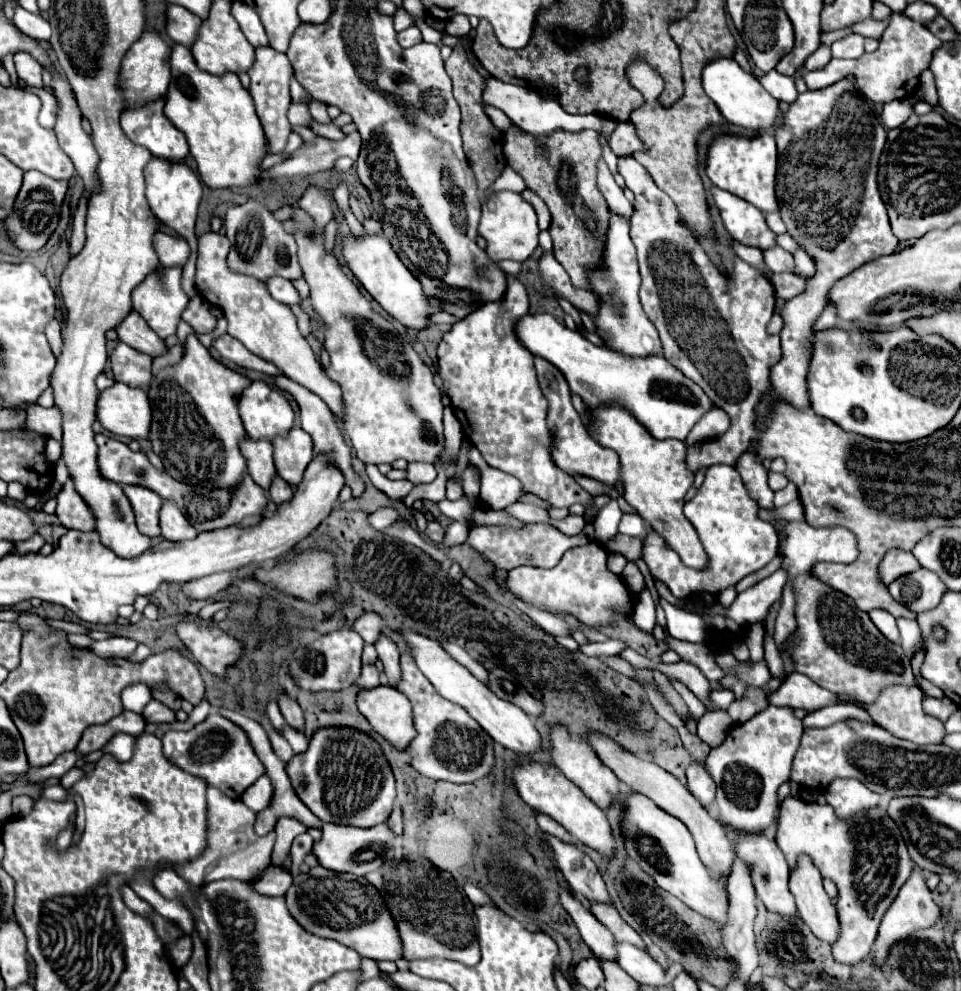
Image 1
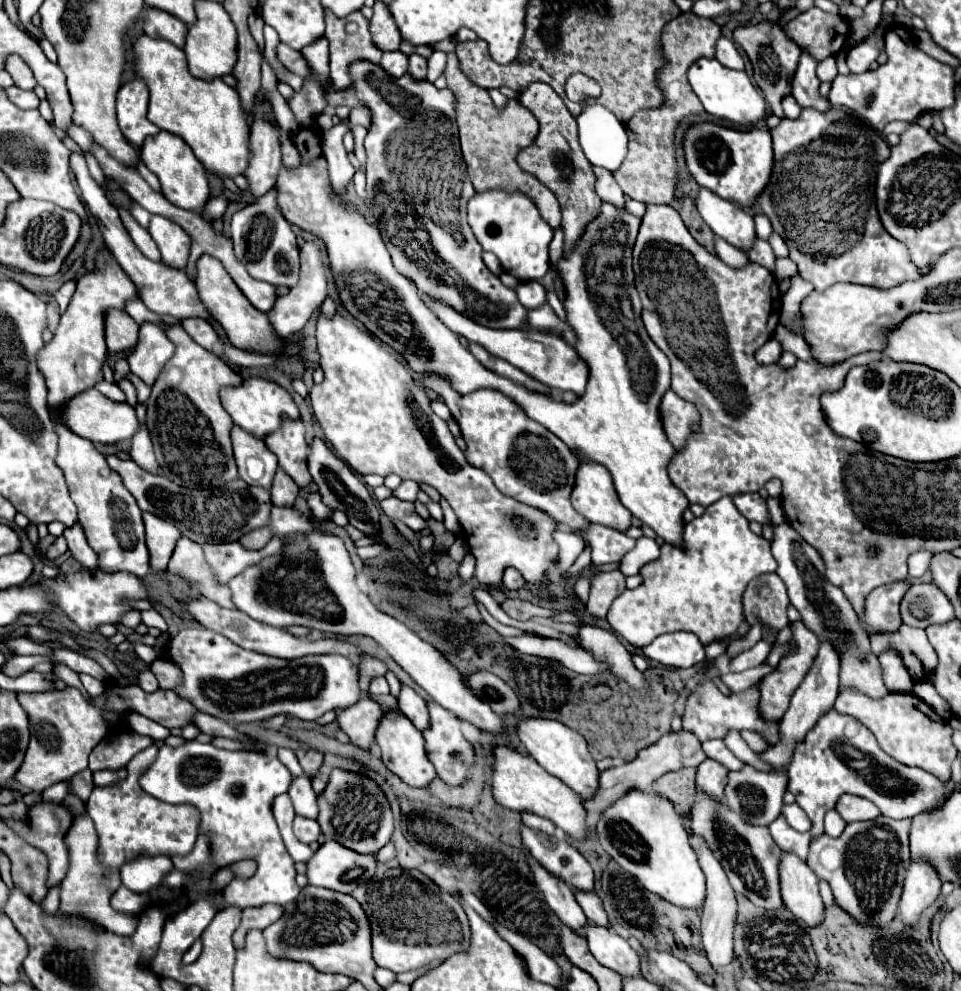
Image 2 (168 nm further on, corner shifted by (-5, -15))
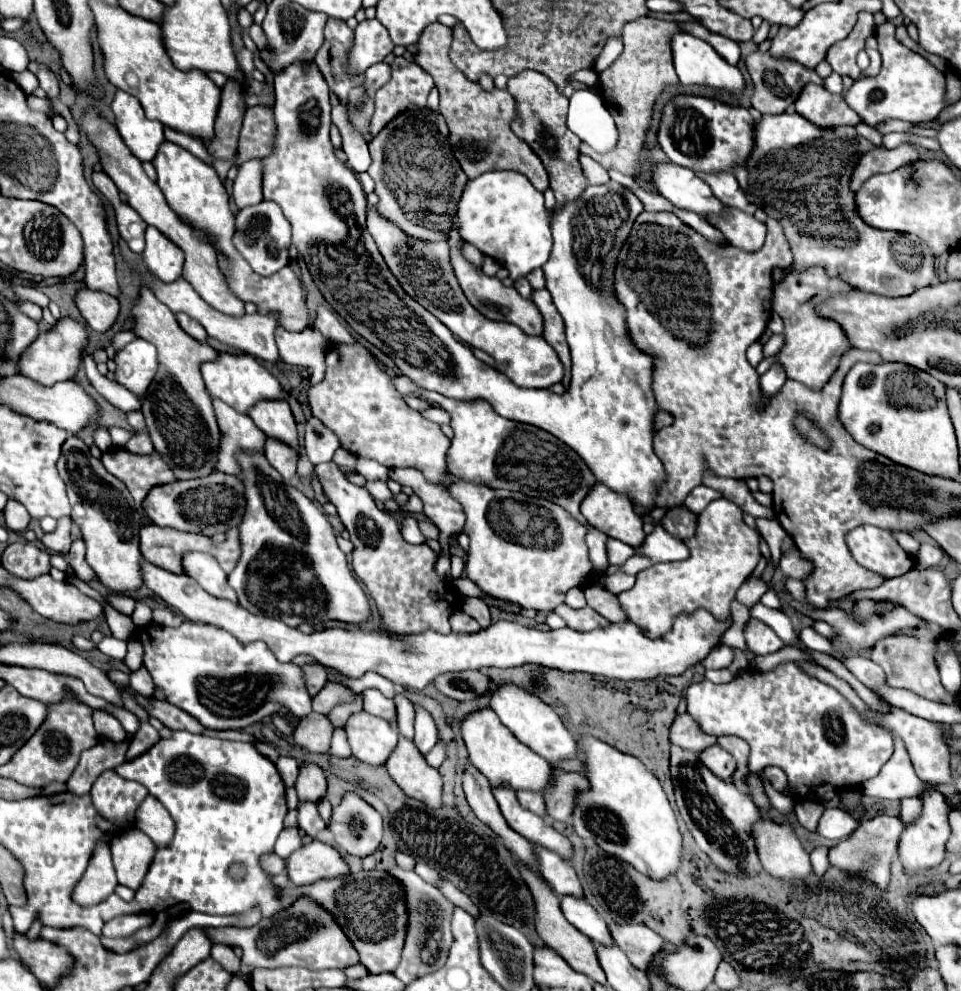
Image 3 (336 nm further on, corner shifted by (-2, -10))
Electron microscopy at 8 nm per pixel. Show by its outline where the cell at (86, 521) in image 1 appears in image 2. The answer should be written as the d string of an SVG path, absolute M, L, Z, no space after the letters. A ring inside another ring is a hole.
M76 523L74 527L66 529L64 531L64 537L66 537L66 543L68 543L68 549L72 553L72 557L86 569L94 569L98 565L98 559L96 559L96 553L92 551L92 547L88 545L86 537L82 537L82 527Z

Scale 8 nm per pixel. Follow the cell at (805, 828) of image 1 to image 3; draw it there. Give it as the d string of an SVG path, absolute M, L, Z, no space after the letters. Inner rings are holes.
M911 796L911 798L903 798L901 816L877 814L869 820L861 820L859 826L843 842L829 848L829 856L827 856L829 864L851 876L865 878L879 890L887 890L891 860L893 860L893 854L897 852L901 830L905 830L905 822L913 822L913 818L917 818L917 814L921 814L921 796Z

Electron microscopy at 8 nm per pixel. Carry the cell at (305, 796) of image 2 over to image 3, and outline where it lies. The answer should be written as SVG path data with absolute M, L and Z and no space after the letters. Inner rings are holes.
M299 802L297 822L299 822L299 828L303 828L311 838L315 838L325 828L325 822L319 816L317 806L313 806L313 802Z

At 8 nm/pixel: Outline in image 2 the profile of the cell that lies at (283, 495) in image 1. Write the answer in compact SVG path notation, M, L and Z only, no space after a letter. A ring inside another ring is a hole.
M278 467L272 489L270 489L272 503L280 505L280 507L282 505L294 505L294 499L298 497L298 491L300 491L300 487L292 479L288 479L288 475Z

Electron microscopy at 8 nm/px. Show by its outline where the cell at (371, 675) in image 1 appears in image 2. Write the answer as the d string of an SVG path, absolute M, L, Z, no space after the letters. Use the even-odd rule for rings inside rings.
M362 699L352 707L340 711L338 725L350 737L350 743L368 751L374 745L376 729L380 725L382 711L374 699Z

